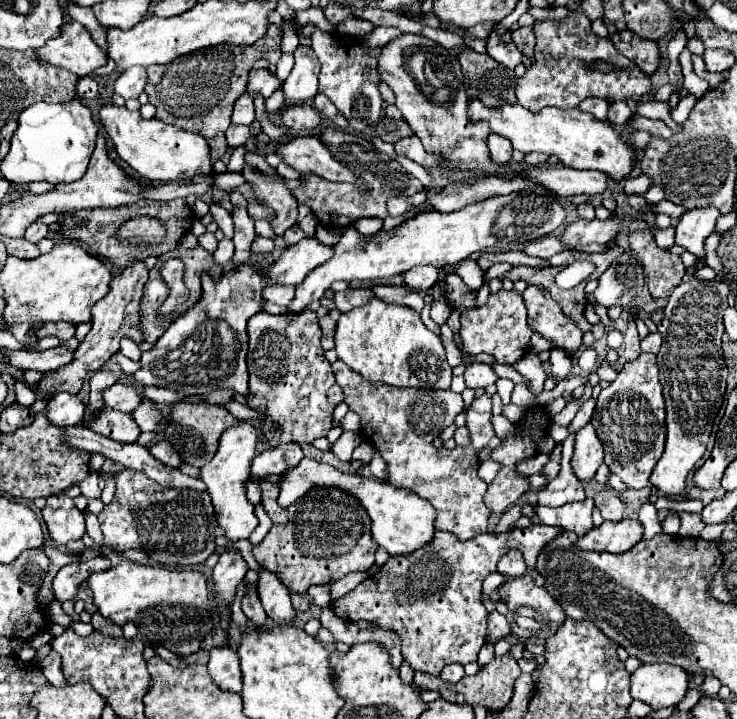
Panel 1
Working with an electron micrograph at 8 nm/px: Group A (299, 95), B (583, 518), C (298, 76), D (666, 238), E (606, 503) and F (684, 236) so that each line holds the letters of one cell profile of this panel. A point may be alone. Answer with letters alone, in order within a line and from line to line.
A C
B
D
E
F

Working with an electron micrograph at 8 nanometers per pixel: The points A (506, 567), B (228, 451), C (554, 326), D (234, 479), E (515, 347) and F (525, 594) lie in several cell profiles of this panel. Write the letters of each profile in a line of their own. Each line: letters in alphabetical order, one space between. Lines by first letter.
A
B D
C
E
F

